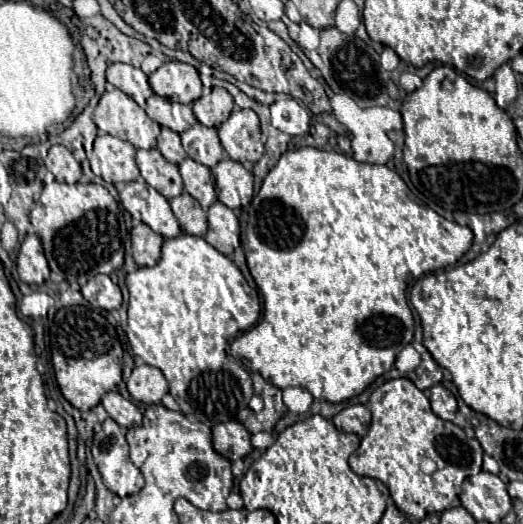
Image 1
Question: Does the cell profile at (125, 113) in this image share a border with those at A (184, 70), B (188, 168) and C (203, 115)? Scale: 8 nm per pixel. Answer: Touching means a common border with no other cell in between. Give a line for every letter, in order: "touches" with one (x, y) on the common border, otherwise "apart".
A: apart
B: apart
C: apart

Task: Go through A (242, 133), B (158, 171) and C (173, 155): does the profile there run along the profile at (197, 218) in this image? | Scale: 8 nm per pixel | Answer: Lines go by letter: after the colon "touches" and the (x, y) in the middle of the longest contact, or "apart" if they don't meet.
A: apart
B: touches (177, 196)
C: apart

